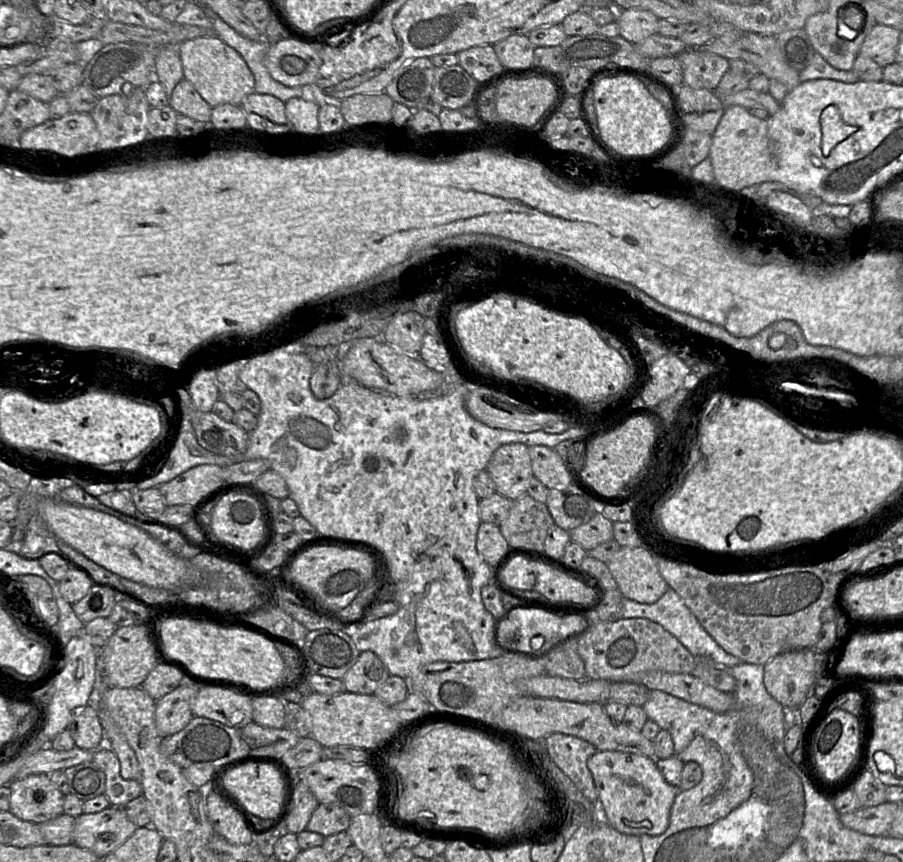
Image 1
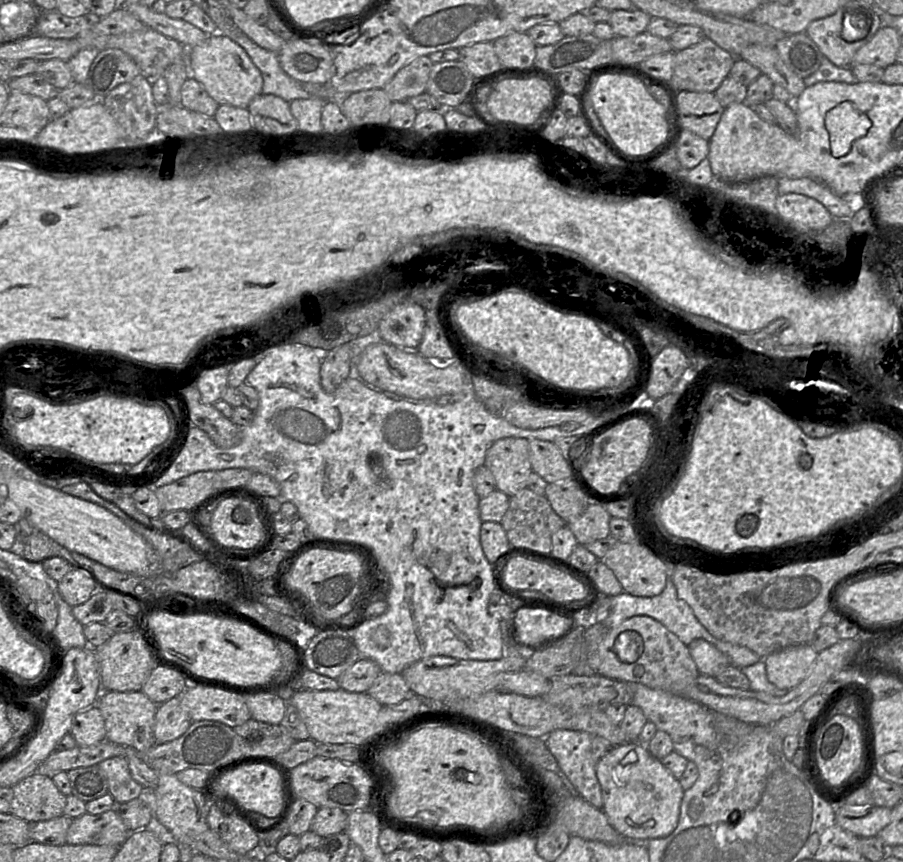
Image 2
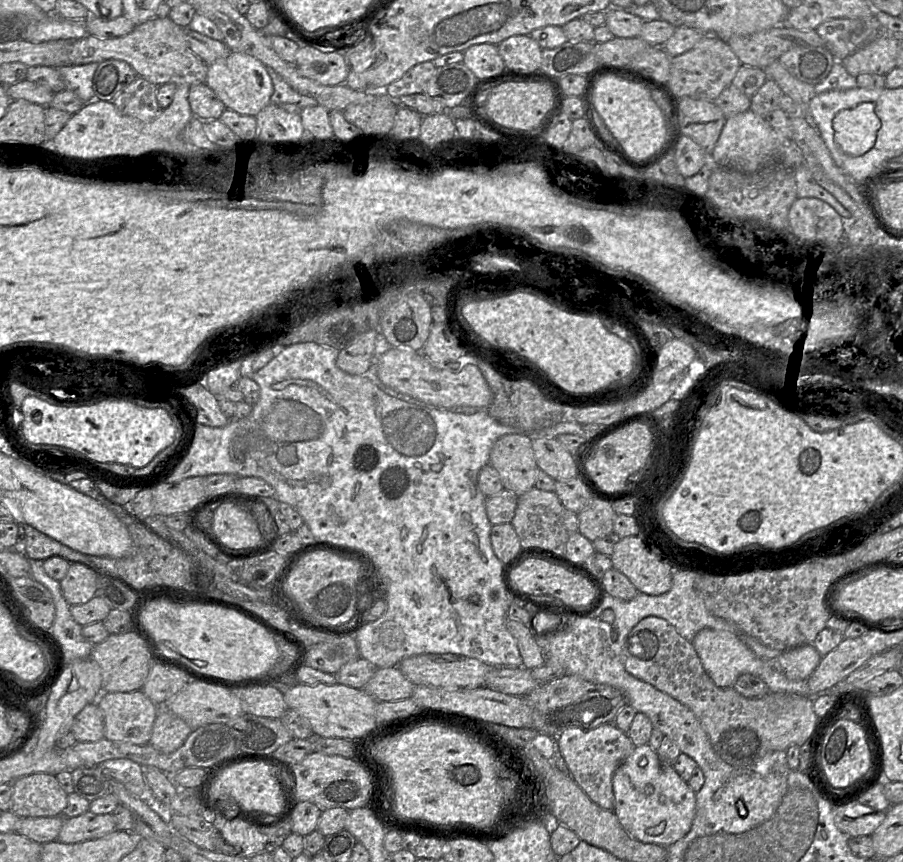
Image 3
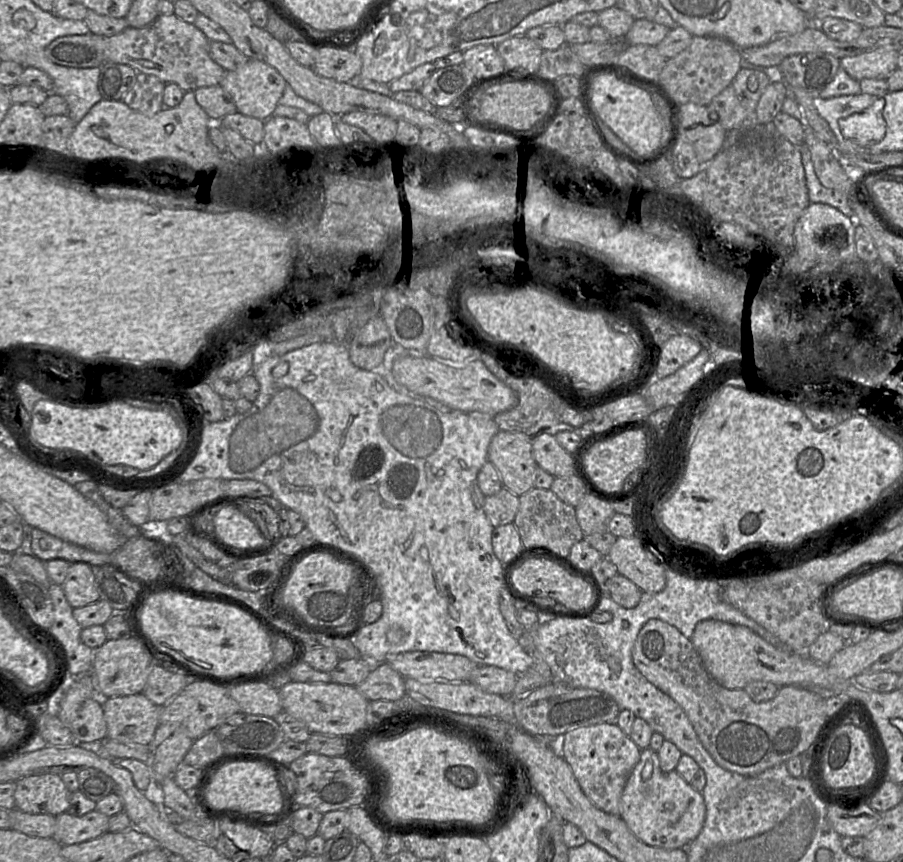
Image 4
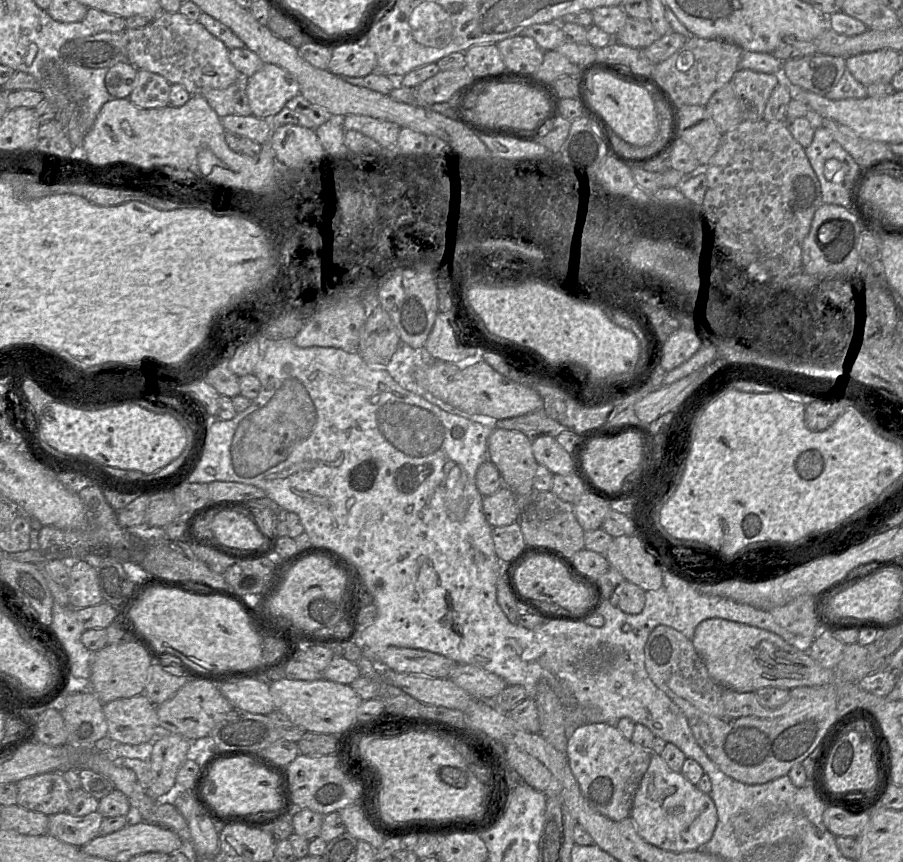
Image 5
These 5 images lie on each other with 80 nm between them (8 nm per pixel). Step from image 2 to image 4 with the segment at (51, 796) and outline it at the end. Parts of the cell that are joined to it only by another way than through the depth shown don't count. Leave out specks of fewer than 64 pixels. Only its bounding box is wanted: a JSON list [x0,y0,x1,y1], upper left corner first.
[15,774,70,816]

